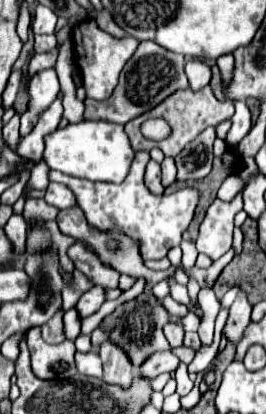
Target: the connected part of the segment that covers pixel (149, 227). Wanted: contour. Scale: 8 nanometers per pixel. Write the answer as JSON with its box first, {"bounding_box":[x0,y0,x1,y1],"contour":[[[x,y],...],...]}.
{"bounding_box":[48,152,198,260],"contour":[[[136,152],[130,174],[120,184],[108,184],[108,182],[96,184],[90,180],[78,180],[74,176],[66,176],[56,170],[50,170],[48,178],[50,178],[50,182],[66,184],[76,194],[78,206],[84,210],[90,226],[104,230],[104,232],[108,232],[112,228],[120,228],[124,234],[128,234],[130,238],[140,242],[142,258],[160,260],[168,254],[170,248],[180,244],[182,232],[192,222],[194,208],[198,204],[198,192],[194,188],[182,188],[174,194],[160,194],[160,196],[152,194],[144,186],[144,180],[142,180],[148,160],[150,160],[148,152]]]}

